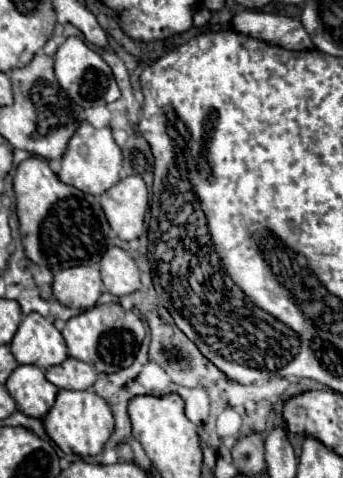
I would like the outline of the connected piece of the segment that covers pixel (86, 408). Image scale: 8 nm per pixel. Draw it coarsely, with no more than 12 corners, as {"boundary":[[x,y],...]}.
{"boundary":[[59,390],[43,418],[65,452],[95,456],[113,414],[95,392]]}

